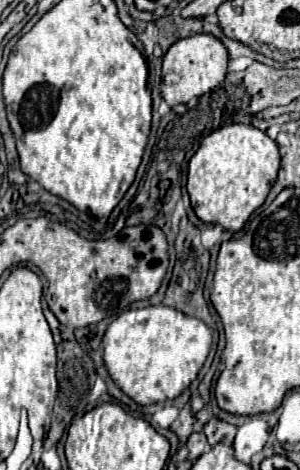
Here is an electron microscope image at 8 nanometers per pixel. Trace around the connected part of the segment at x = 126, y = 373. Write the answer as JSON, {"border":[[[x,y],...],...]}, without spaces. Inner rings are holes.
{"border":[[[165,305],[123,311],[103,335],[103,359],[115,385],[137,405],[175,399],[197,377],[211,349],[211,329]]]}

